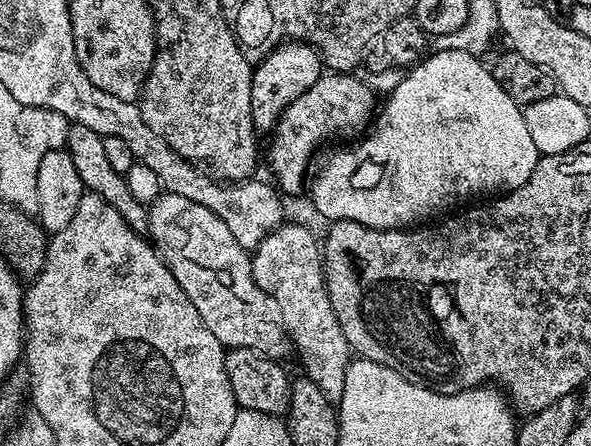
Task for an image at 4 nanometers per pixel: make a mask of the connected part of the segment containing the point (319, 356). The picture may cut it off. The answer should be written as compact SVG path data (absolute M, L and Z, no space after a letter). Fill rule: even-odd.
M284 222L257 245L251 255L251 272L255 284L267 292L283 330L291 338L292 348L303 358L306 378L312 379L326 395L339 397L345 389L345 373L353 352L329 301L320 240L315 240L309 228Z

